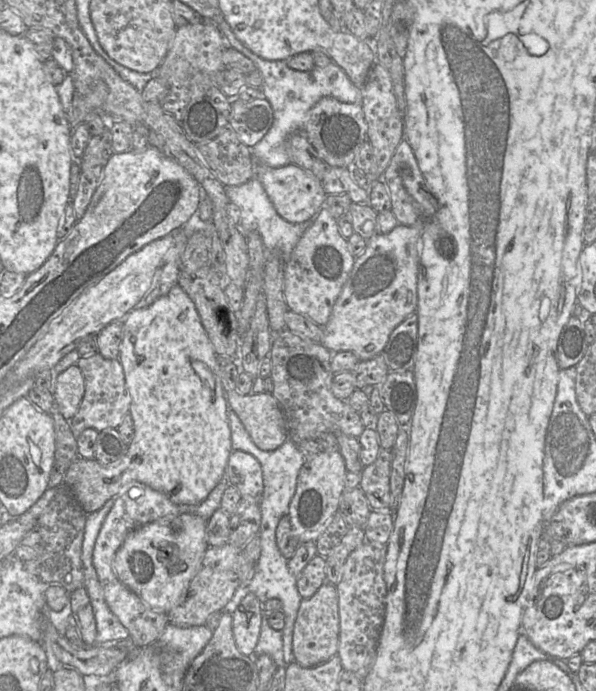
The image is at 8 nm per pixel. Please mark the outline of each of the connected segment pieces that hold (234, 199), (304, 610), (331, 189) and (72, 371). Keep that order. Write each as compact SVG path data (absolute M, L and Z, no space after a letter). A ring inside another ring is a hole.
M252 178L248 182L237 186L225 186L225 193L229 202L236 204L241 211L239 228L244 235L251 231L260 234L267 251L278 251L285 261L289 259L293 249L303 233L311 226L315 217L301 223L290 223L284 220L276 212L261 182Z
M325 582L308 599L302 599L293 632L294 662L302 667L312 667L337 655L339 647L339 604L337 587Z
M327 164L321 182L327 195L347 195L353 203L369 204L369 188L359 187L352 179L348 168Z
M76 364L58 375L53 395L58 410L66 420L70 421L77 413L84 392L84 376Z

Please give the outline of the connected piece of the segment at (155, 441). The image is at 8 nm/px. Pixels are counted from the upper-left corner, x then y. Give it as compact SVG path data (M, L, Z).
M179 284L150 306L136 307L125 317L118 359L131 396L129 414L134 424L133 440L127 453L108 465L102 465L95 458L78 458L67 469L64 483L87 514L99 510L125 485L135 481L166 494L177 505L201 503L225 474L233 451L231 429L216 353L193 301Z

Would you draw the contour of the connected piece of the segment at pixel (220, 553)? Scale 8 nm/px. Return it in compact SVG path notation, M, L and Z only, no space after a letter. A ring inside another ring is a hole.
M229 542L222 546L208 547L201 569L190 582L186 595L167 613L170 623L179 627L205 625L212 613L225 611L240 586L238 559L241 549Z

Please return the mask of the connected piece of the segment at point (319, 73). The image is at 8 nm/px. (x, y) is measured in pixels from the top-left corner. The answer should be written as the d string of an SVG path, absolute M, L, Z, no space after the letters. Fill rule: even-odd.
M249 54L248 58L260 72L263 83L257 88L263 91L273 110L273 123L264 137L251 147L255 163L269 167L282 167L291 163L286 151L286 141L291 134L302 131L309 110L323 97L333 97L343 103L361 103L362 88L354 85L344 70L335 62L325 67L315 66L310 71L290 68L284 60L265 60Z

